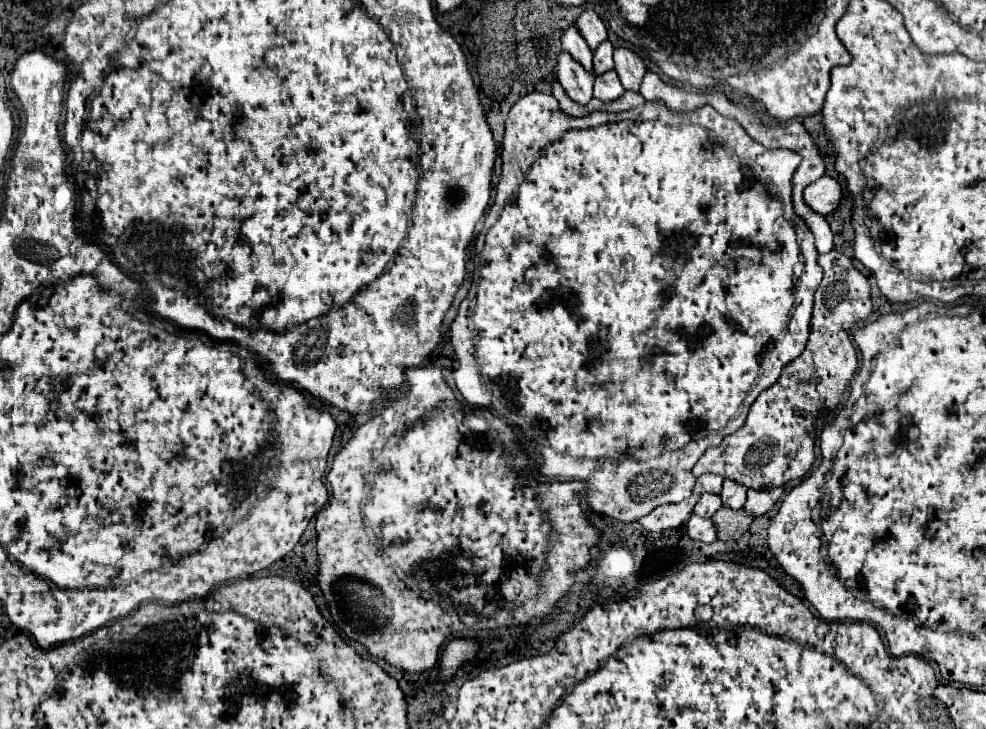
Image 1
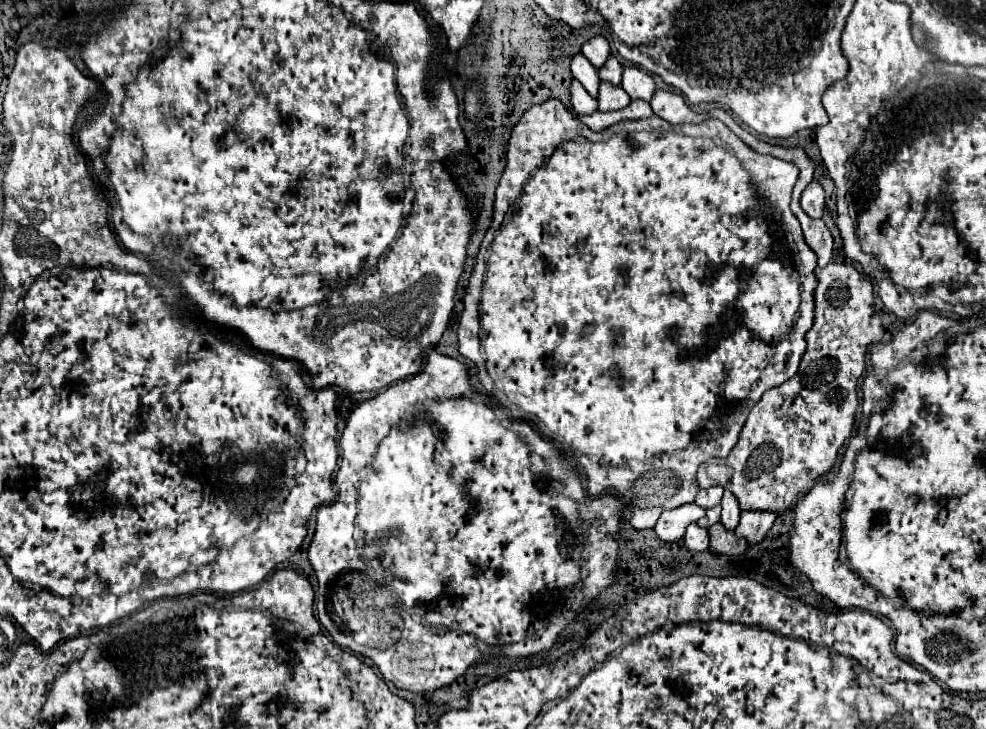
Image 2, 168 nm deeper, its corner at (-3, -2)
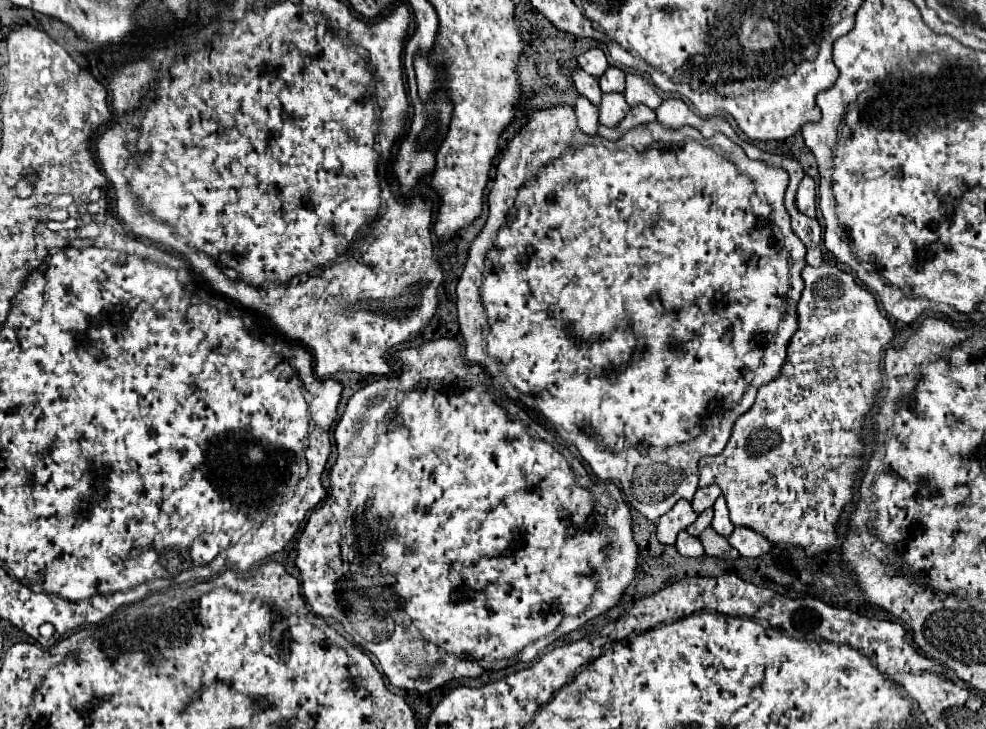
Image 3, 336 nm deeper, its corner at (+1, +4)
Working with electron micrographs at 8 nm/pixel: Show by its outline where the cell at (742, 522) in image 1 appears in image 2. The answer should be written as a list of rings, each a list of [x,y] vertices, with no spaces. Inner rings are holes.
[[[715,523],[713,527],[709,527],[707,533],[709,533],[709,551],[711,553],[737,557],[747,549],[747,543],[743,543],[741,539],[735,539],[735,533],[727,531],[721,523]]]

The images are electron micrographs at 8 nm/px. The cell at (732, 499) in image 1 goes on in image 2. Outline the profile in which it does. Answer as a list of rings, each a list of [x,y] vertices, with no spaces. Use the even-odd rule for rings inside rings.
[[[725,491],[721,507],[723,507],[723,511],[721,511],[721,523],[723,523],[725,529],[733,531],[737,527],[737,523],[739,523],[739,513],[741,511],[739,511],[739,505],[735,503],[735,497],[729,491]]]

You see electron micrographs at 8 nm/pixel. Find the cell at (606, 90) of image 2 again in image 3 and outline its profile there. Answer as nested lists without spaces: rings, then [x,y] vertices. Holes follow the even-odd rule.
[[[607,93],[603,95],[601,105],[599,105],[599,121],[603,125],[613,127],[625,117],[627,111],[629,111],[629,105],[621,93]]]

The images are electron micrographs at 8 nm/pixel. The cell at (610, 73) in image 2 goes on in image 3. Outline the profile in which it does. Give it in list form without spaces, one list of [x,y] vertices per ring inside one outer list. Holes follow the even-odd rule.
[[[609,67],[603,77],[599,77],[599,85],[603,93],[611,91],[623,91],[625,89],[625,73],[619,67]]]

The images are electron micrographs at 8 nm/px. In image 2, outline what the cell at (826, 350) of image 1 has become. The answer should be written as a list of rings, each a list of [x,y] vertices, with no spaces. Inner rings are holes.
[[[829,263],[823,269],[815,269],[817,287],[815,287],[815,321],[807,331],[807,351],[801,359],[799,373],[795,379],[767,391],[763,399],[751,409],[747,423],[743,425],[739,447],[731,451],[727,459],[709,459],[699,467],[697,479],[703,489],[711,485],[721,485],[731,491],[739,501],[741,511],[773,511],[783,513],[795,503],[799,493],[811,489],[821,475],[829,473],[837,461],[839,449],[849,439],[855,415],[859,409],[857,397],[857,381],[865,371],[865,355],[871,345],[881,343],[885,337],[885,329],[881,325],[879,315],[875,315],[873,307],[873,287],[871,281],[859,273],[849,263]]]

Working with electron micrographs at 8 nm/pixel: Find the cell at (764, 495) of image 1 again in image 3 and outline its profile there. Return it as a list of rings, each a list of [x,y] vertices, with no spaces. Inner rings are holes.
[[[735,527],[735,531],[729,535],[729,543],[743,555],[743,557],[759,557],[769,551],[771,543],[761,533],[755,533],[747,527]]]

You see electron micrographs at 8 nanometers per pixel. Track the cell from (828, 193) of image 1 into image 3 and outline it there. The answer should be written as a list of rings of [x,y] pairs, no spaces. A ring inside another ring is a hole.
[[[805,175],[797,189],[797,207],[801,213],[815,217],[815,181]]]

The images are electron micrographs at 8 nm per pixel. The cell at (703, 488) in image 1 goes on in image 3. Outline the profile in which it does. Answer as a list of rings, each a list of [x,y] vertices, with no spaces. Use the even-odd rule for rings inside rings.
[[[709,485],[709,487],[703,487],[703,489],[699,487],[697,493],[695,493],[695,497],[693,497],[693,501],[691,501],[691,505],[693,505],[693,509],[697,513],[701,513],[707,507],[713,507],[713,503],[715,503],[715,499],[719,495],[721,495],[721,489],[717,485]]]

